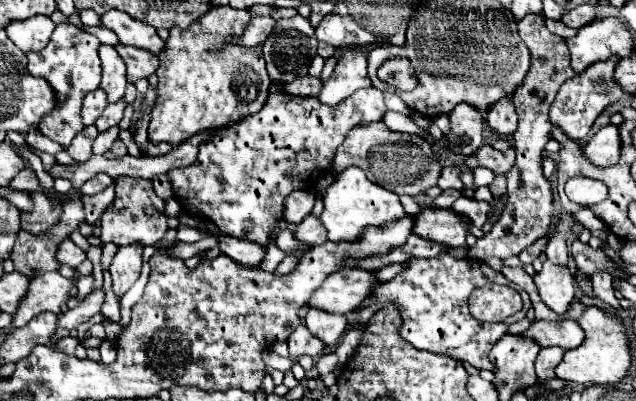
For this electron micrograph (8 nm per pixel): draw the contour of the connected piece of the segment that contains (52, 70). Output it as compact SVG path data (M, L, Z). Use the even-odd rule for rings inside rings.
M62 22L52 32L52 38L46 44L46 48L42 48L40 52L28 54L28 72L32 76L46 78L48 84L54 88L56 98L60 100L60 106L54 112L50 112L48 116L44 116L38 130L64 148L70 146L72 138L84 130L82 120L80 120L82 100L86 98L88 92L96 90L100 84L102 66L100 66L100 58L98 58L98 46L100 46L100 40L96 36L92 36L72 24Z

